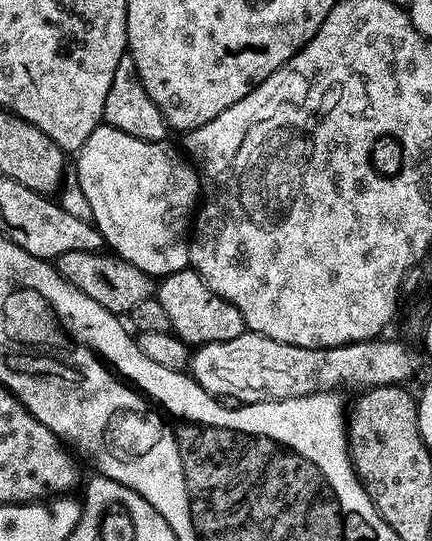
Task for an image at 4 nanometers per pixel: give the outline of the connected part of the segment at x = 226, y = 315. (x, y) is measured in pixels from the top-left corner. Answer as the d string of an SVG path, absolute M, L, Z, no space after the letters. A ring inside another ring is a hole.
M185 269L163 276L155 288L154 297L162 305L162 309L166 309L166 317L170 317L172 334L183 343L203 345L230 341L243 335L246 330L242 313L238 313L238 309L230 305L230 301L218 297L218 293L214 293L210 285L206 285L206 281L197 271Z

